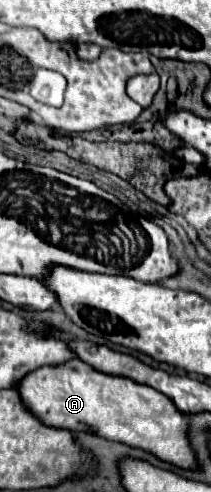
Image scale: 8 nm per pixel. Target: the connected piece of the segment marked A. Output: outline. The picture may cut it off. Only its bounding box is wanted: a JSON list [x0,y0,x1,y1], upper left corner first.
[17,359,195,467]

